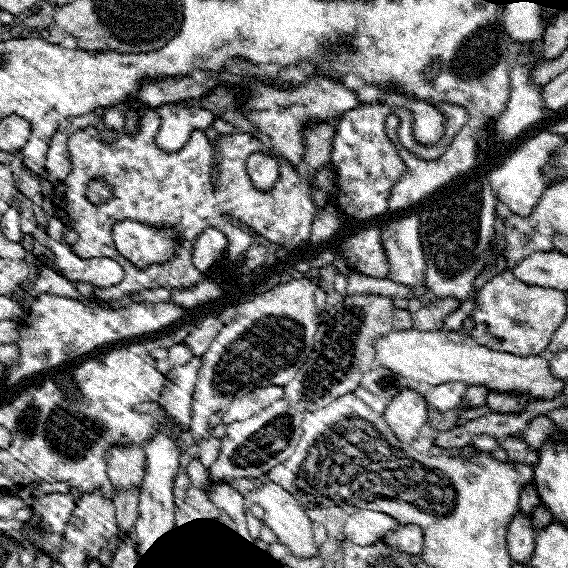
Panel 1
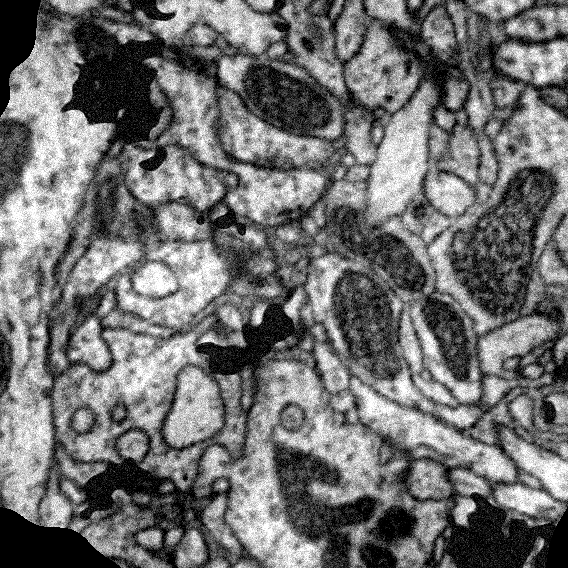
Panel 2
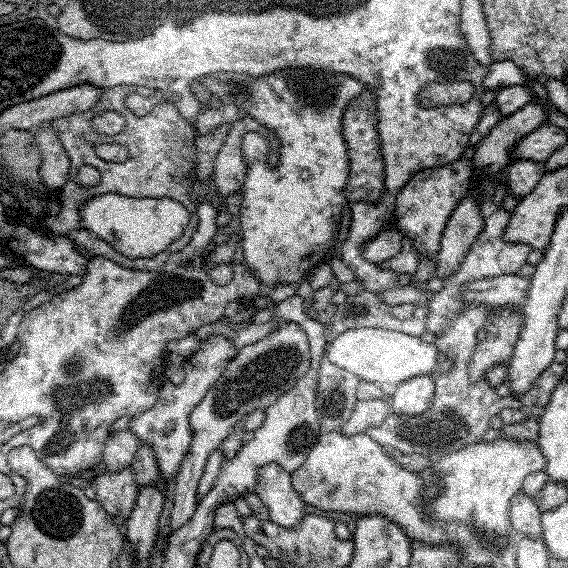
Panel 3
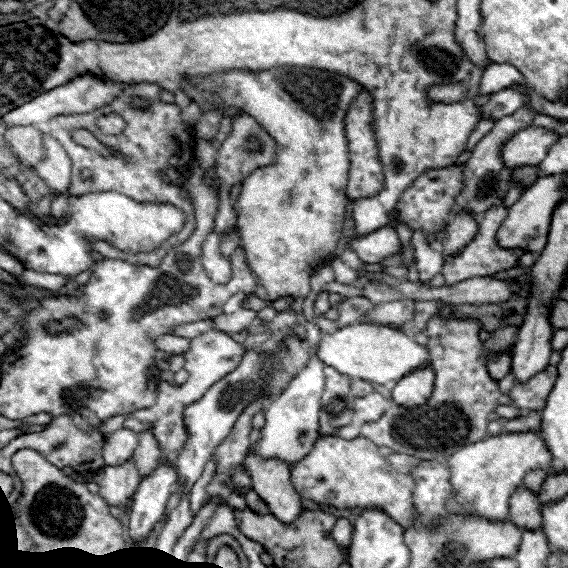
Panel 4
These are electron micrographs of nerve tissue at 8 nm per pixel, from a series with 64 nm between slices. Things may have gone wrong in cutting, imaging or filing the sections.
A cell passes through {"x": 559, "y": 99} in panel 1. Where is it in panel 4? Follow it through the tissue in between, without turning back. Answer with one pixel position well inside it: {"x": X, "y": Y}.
{"x": 508, "y": 102}

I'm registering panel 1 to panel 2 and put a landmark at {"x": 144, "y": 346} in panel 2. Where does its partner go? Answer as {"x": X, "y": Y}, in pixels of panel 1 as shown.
{"x": 196, "y": 177}

